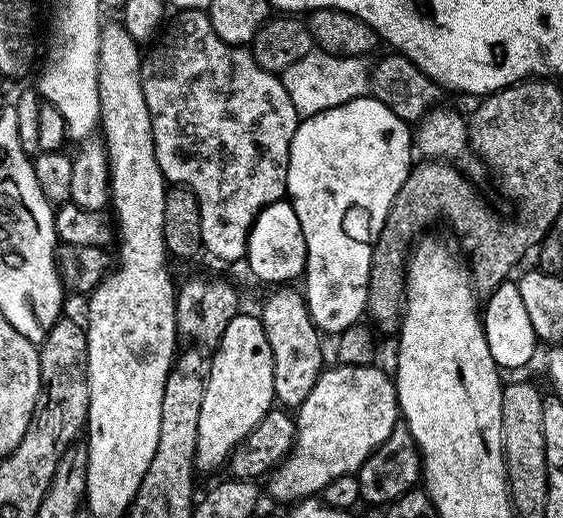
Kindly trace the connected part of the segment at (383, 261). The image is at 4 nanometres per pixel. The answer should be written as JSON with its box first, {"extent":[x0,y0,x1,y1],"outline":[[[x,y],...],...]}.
{"extent":[366,159,534,329],"outline":[[[423,159],[423,164],[415,163],[406,180],[400,186],[382,232],[374,244],[368,278],[368,298],[366,307],[382,328],[397,329],[400,313],[404,307],[404,285],[406,282],[406,261],[416,238],[427,231],[433,220],[447,220],[450,228],[462,239],[463,253],[470,252],[468,267],[475,293],[489,294],[498,289],[507,279],[513,264],[522,260],[522,255],[530,248],[534,228],[526,220],[505,220],[498,212],[493,212],[478,197],[478,192],[454,169],[455,165],[441,159]]]}

